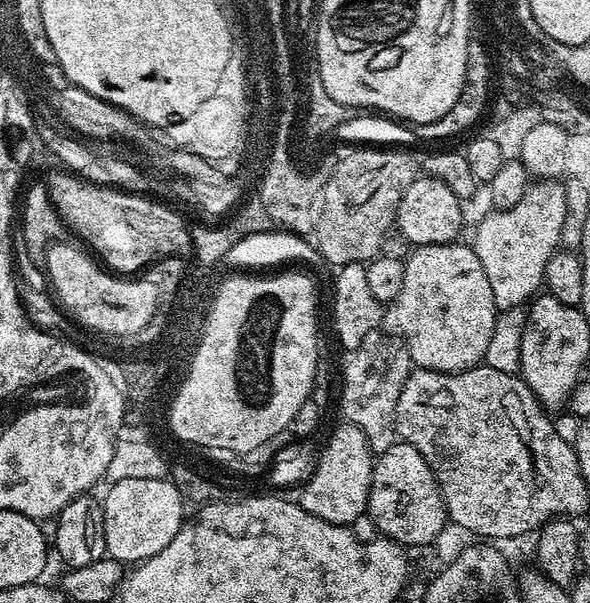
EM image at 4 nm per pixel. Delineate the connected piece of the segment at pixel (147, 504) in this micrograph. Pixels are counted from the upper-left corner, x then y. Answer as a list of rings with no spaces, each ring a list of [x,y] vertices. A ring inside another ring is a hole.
[[[129,478],[112,482],[102,498],[104,545],[110,560],[134,565],[167,547],[185,522],[185,504],[177,487],[167,480]]]

